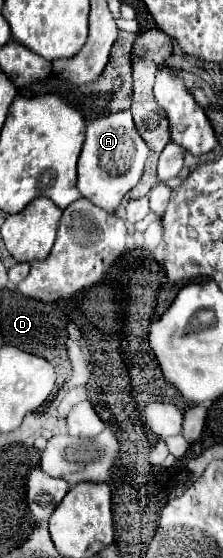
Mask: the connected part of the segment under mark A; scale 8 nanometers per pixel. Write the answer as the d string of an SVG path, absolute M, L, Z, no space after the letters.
M122 110L86 126L86 142L78 160L78 190L96 206L114 212L122 198L138 184L148 156L148 146L138 134L130 110Z

